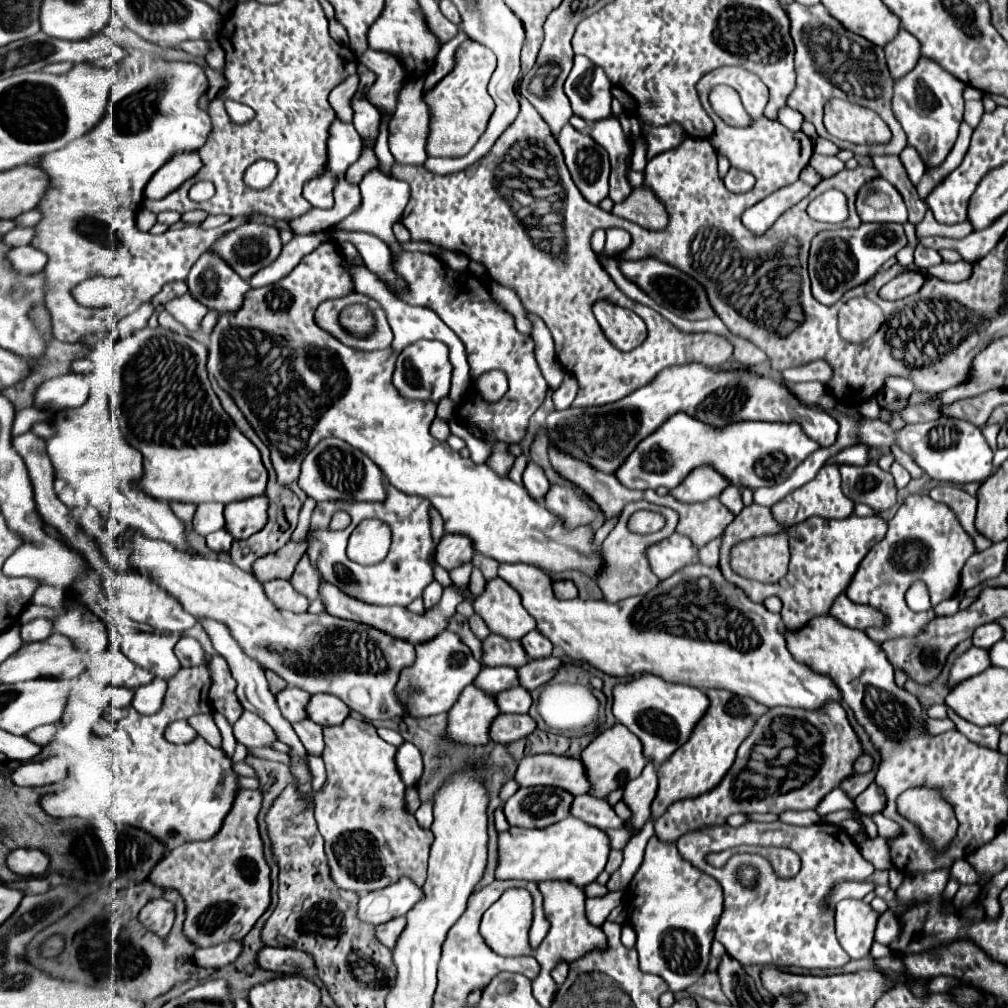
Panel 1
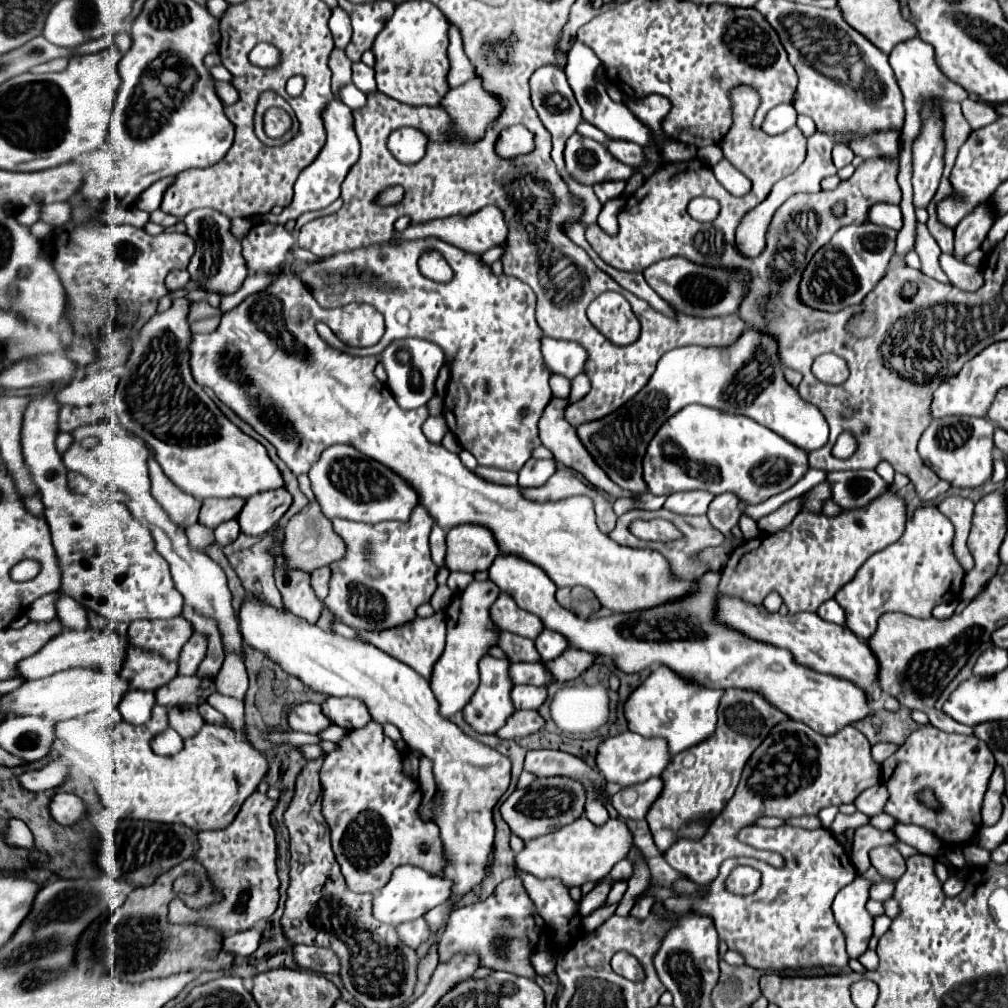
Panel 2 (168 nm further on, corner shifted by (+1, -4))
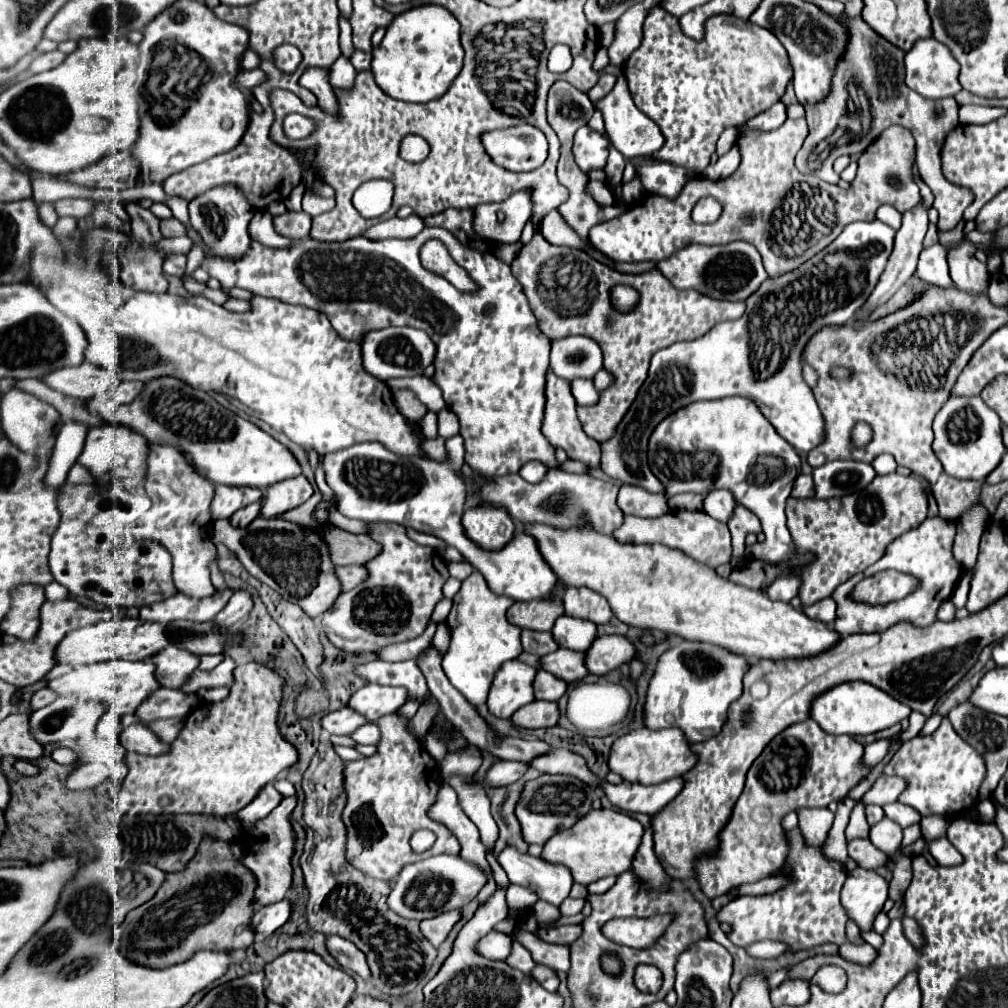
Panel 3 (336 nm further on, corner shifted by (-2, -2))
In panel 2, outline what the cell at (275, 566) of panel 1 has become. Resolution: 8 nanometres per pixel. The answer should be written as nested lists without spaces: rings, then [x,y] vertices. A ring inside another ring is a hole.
[[[313,500],[301,512],[297,512],[289,520],[289,524],[285,526],[283,550],[285,550],[285,556],[287,556],[287,566],[289,568],[301,568],[305,572],[313,572],[321,566],[329,566],[329,564],[341,560],[347,552],[347,546],[341,540],[341,536],[337,536],[333,532],[331,520],[321,512],[321,506],[317,504],[317,500]]]

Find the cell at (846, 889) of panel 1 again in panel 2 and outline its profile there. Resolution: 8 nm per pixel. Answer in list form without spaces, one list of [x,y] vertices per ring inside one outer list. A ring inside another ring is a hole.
[[[883,880],[883,882],[877,882],[871,886],[869,894],[873,900],[879,900],[879,902],[885,902],[893,896],[893,888],[895,888],[895,882],[893,880]]]

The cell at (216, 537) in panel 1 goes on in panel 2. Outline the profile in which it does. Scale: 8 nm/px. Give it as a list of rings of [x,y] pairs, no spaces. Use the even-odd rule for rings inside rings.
[[[233,518],[233,520],[227,520],[215,528],[215,540],[219,546],[227,546],[239,536],[239,532],[241,532],[241,528],[237,524],[237,518]]]

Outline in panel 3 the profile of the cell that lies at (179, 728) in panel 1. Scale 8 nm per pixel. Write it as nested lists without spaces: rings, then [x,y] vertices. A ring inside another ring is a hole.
[[[132,724],[128,726],[124,732],[122,732],[122,744],[124,748],[132,750],[132,752],[140,752],[140,754],[152,754],[152,756],[158,756],[158,754],[168,754],[170,752],[170,744],[160,740],[160,736],[150,730],[148,726],[144,724]]]

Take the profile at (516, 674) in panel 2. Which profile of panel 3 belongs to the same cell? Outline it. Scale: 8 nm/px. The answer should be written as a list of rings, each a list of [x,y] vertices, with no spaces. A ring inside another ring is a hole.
[[[558,648],[556,652],[542,656],[540,658],[540,670],[550,672],[564,682],[576,682],[588,674],[588,670],[584,666],[584,654],[564,650],[564,648]]]

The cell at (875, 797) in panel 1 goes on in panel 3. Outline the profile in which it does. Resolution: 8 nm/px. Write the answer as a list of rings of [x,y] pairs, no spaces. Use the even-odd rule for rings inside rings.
[[[882,774],[882,776],[872,784],[872,788],[864,794],[862,800],[864,800],[866,806],[868,806],[868,804],[886,806],[886,804],[890,804],[890,802],[896,802],[904,788],[906,788],[906,784],[904,784],[902,778]]]

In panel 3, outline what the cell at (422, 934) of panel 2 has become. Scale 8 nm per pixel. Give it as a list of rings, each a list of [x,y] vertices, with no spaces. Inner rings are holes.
[[[450,910],[450,912],[444,912],[444,914],[438,914],[436,918],[428,918],[428,920],[422,920],[420,922],[420,932],[424,934],[424,938],[428,938],[428,942],[432,946],[440,946],[448,932],[452,930],[452,926],[460,920],[460,912],[458,910]]]

